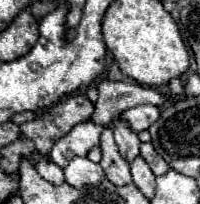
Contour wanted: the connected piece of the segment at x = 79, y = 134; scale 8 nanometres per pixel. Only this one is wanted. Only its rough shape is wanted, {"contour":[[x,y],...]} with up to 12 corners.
{"contour":[[77,124],[51,150],[51,162],[65,168],[71,158],[99,146],[105,126]]}

